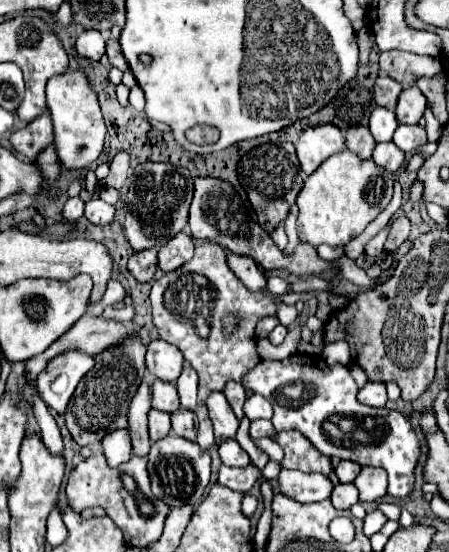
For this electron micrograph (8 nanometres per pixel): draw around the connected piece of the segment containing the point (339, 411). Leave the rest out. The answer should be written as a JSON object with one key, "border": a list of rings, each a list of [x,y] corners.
{"border":[[[293,354],[281,362],[269,362],[263,360],[247,376],[241,380],[245,390],[251,390],[255,394],[265,396],[275,414],[271,418],[273,426],[277,432],[281,430],[299,430],[303,432],[311,444],[319,452],[331,458],[339,460],[351,460],[361,466],[381,466],[389,474],[389,494],[395,498],[405,498],[413,490],[413,468],[417,464],[419,456],[419,442],[417,434],[411,428],[409,420],[397,412],[397,410],[387,410],[387,408],[371,408],[361,402],[357,402],[357,384],[351,378],[349,370],[345,366],[335,366],[329,368],[321,356],[311,356],[311,354]]]}

